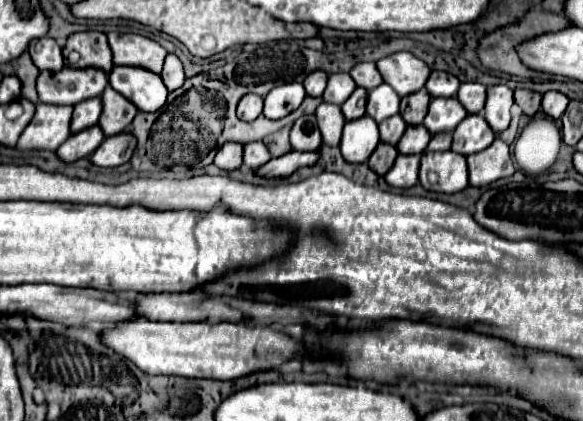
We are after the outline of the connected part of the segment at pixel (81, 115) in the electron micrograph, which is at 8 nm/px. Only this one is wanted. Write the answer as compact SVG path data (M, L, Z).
M90 98L90 100L80 102L78 106L74 106L74 114L72 114L72 134L94 126L98 122L100 114L102 114L102 102L100 102L100 98Z

